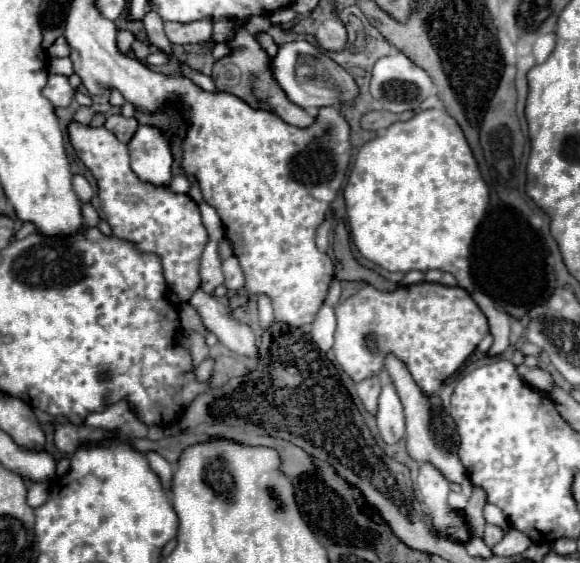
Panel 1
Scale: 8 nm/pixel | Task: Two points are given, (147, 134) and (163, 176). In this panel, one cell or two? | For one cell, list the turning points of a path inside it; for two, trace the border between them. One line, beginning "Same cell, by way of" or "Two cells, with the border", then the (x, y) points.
Same cell, by way of (160, 153)

